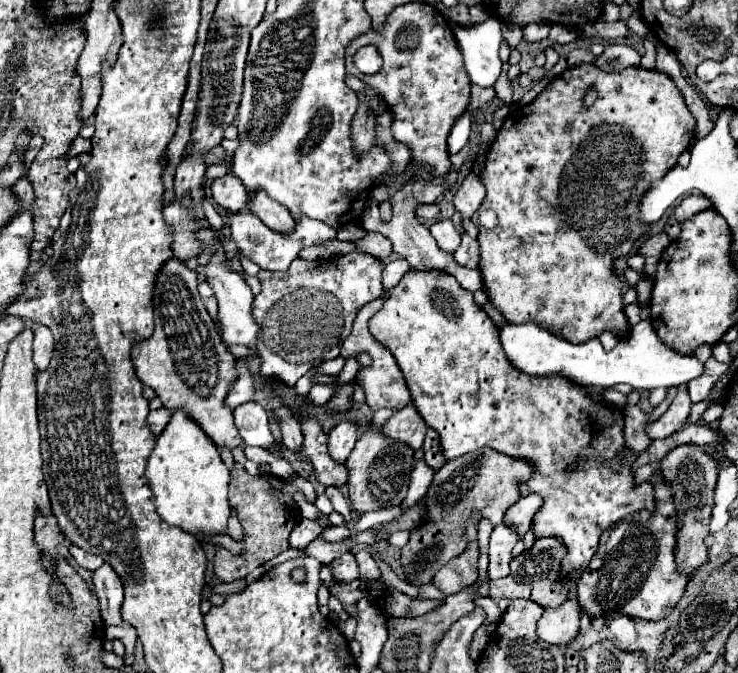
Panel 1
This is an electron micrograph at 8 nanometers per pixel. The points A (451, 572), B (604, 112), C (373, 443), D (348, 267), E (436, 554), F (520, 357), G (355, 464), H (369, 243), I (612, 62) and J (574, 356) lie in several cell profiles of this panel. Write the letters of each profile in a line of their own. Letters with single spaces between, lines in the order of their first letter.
A
B
C G
D
E
F J
H
I

